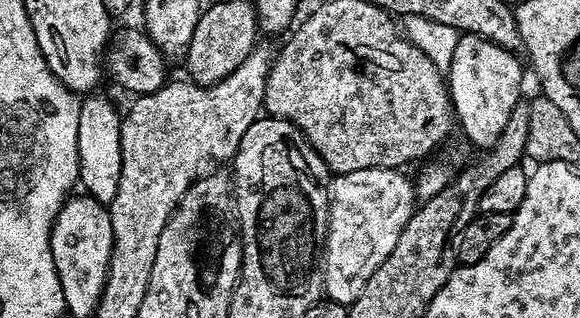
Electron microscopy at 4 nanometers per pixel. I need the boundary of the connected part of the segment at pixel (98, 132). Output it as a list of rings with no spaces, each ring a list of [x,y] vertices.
[[[87,95],[82,98],[77,123],[77,151],[79,152],[79,181],[85,193],[103,205],[110,206],[113,195],[117,195],[121,175],[121,124],[120,110],[111,106],[107,97]]]

